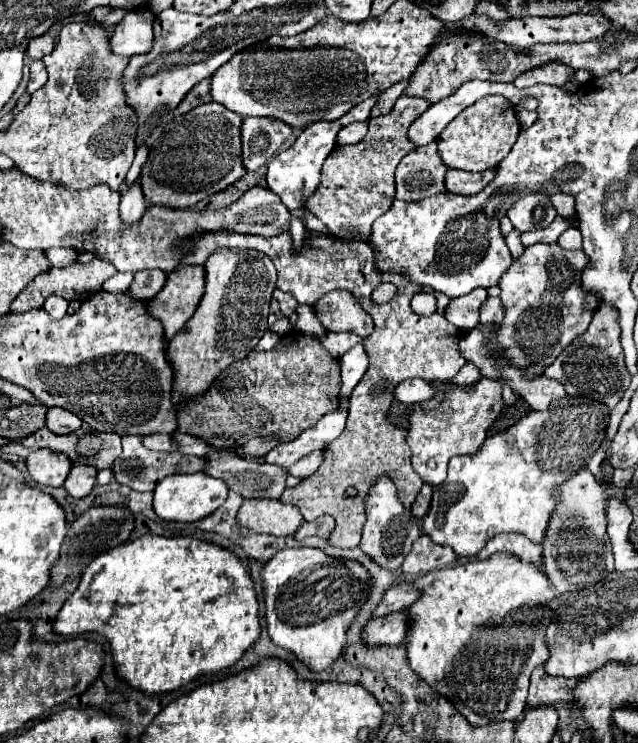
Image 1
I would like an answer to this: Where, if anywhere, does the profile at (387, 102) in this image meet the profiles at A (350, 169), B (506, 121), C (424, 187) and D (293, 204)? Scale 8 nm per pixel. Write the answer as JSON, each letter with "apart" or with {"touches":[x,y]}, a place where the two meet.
{"A":{"touches":[390,110]},"B":"apart","C":"apart","D":{"touches":[374,104]}}

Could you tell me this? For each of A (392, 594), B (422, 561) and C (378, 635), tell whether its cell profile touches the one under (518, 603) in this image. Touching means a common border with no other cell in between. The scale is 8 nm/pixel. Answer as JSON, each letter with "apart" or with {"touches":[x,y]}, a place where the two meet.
{"A":{"touches":[415,597]},"B":{"touches":[434,570]},"C":{"touches":[407,627]}}

